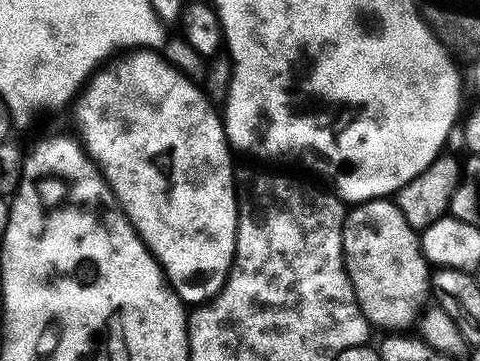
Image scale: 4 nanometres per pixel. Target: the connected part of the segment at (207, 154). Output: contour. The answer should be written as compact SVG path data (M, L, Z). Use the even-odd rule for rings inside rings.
M141 48L125 53L97 70L75 99L75 106L76 122L80 125L79 141L88 151L88 157L96 163L96 167L100 169L100 173L110 184L130 224L136 229L138 236L146 244L146 248L155 256L157 264L164 269L164 277L167 278L169 286L175 290L176 295L185 304L191 304L191 302L196 302L192 304L204 304L215 298L217 292L223 288L224 281L228 279L228 272L232 269L232 257L236 254L236 207L238 205L238 178L235 173L232 175L234 154L224 134L224 124L217 107L209 102L205 91L193 79L178 73L163 56L152 48Z

